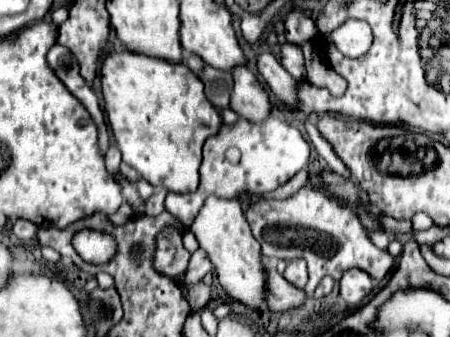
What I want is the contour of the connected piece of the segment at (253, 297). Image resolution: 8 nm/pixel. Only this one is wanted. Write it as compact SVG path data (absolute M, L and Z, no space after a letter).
M208 197L202 205L202 211L190 225L190 233L194 233L198 245L208 253L208 259L214 263L218 281L226 289L226 293L250 307L262 307L266 289L260 245L250 233L238 199Z

